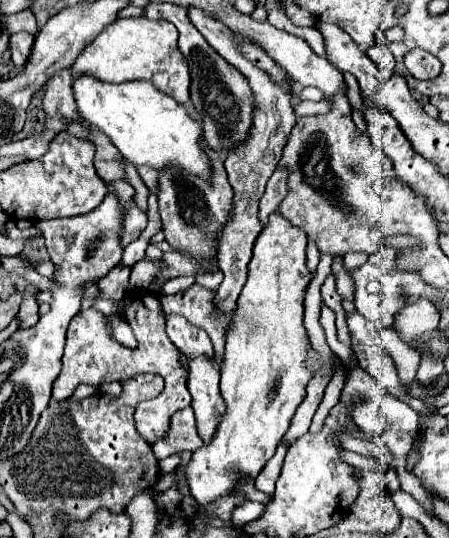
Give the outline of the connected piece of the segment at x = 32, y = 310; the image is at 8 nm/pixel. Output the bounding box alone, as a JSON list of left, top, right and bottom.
[19,285,39,327]

